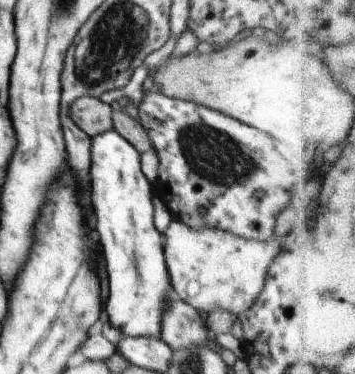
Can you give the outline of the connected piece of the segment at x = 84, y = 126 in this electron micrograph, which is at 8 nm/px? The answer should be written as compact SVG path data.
M94 96L78 97L70 105L70 117L76 125L91 138L113 128L112 112L114 106L104 103Z

